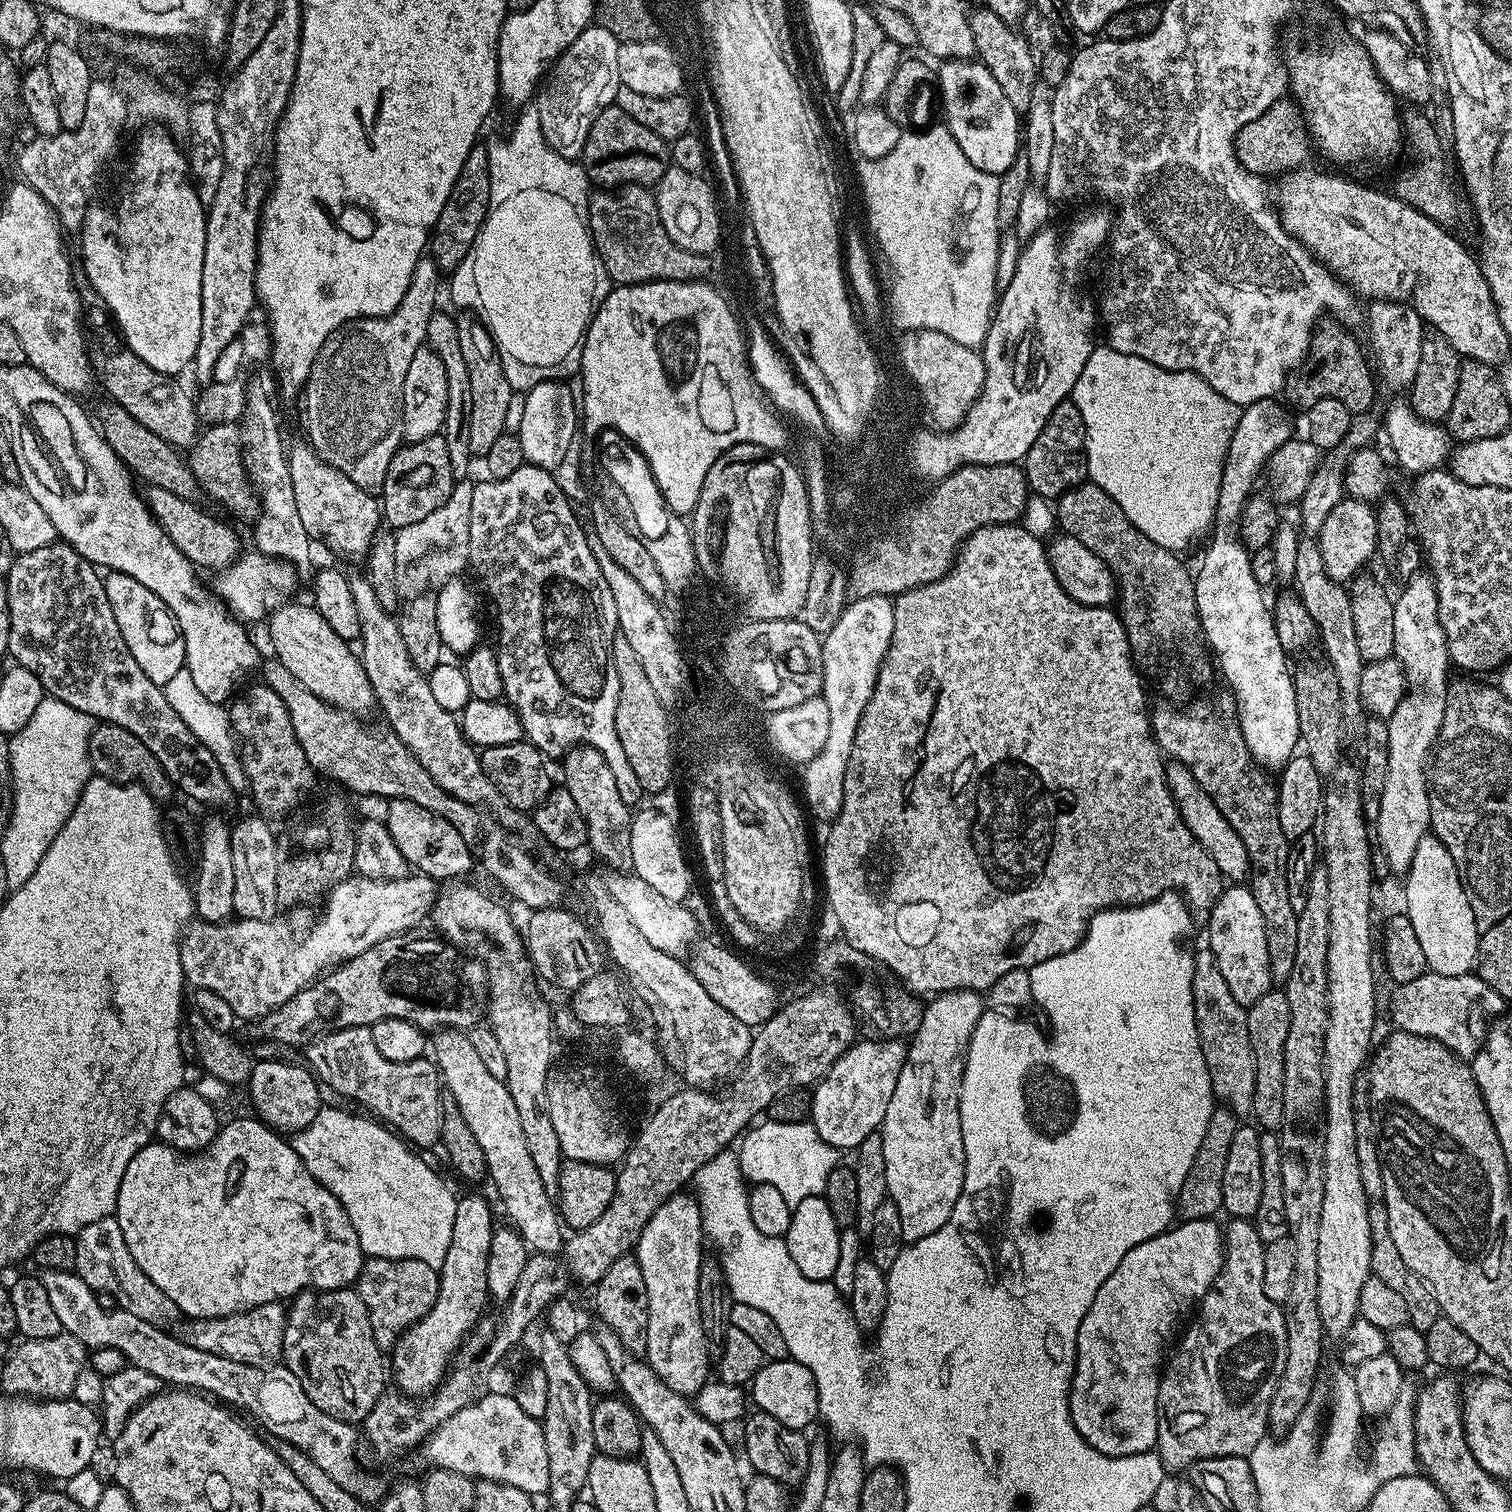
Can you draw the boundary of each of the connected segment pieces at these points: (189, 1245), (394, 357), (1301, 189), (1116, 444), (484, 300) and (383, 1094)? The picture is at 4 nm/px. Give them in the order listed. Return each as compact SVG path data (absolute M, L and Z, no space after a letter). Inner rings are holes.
M232 1120L219 1129L212 1144L203 1151L185 1154L176 1151L168 1144L153 1142L138 1150L134 1158L126 1166L122 1174L122 1182L118 1186L118 1198L116 1199L116 1211L114 1213L118 1226L122 1226L122 1238L126 1238L126 1246L130 1246L130 1254L134 1254L134 1262L174 1302L177 1313L193 1320L205 1320L206 1318L222 1318L230 1314L245 1312L251 1308L257 1308L263 1304L274 1304L295 1298L297 1294L305 1290L323 1290L325 1288L347 1288L355 1285L360 1279L360 1267L366 1259L364 1251L360 1249L358 1234L354 1234L354 1226L350 1226L350 1218L346 1210L322 1186L312 1177L310 1170L298 1158L298 1154L292 1149L291 1143L274 1128L269 1128L263 1120Z
M421 257L402 302L391 314L368 316L342 325L328 336L312 363L302 392L308 442L323 461L334 466L360 489L376 492L383 487L393 454L402 446L401 408L406 372L416 350L423 347L427 339L426 329L438 308L440 279L442 274L432 258Z
M1312 166L1285 172L1279 180L1276 192L1274 188L1274 204L1282 226L1320 263L1325 264L1333 276L1343 280L1357 297L1395 297L1399 293L1396 291L1400 288L1405 268L1412 275L1413 286L1420 288L1418 311L1421 317L1426 318L1427 327L1442 333L1460 357L1493 366L1503 365L1509 359L1510 342L1506 338L1502 322L1498 320L1498 310L1494 306L1490 286L1486 286L1479 259L1473 253L1471 256L1464 249L1463 242L1452 237L1455 235L1449 229L1435 224L1429 216L1400 200L1391 191L1379 192L1356 180L1331 176L1328 172L1315 172Z
M1097 346L1092 349L1090 358L1078 378L1070 397L1072 403L1078 406L1082 414L1084 423L1084 453L1088 456L1088 476L1091 483L1097 484L1130 518L1130 522L1136 527L1141 527L1146 538L1158 542L1164 548L1169 548L1171 552L1183 553L1183 548L1191 542L1195 536L1200 536L1209 531L1213 526L1216 507L1218 506L1219 484L1223 474L1224 461L1227 458L1228 447L1231 444L1232 435L1239 424L1241 409L1229 402L1214 386L1210 386L1193 372L1175 372L1166 370L1162 366L1154 366L1154 362L1146 362L1146 358L1138 358L1130 354L1122 354L1118 350L1107 346Z
M534 106L523 107L519 112L507 140L488 148L488 213L473 251L466 254L451 273L450 294L455 304L462 307L460 309L472 313L487 325L496 346L502 346L501 360L520 358L550 364L573 349L580 329L593 317L588 313L594 284L592 264L597 264L600 258L592 246L592 233L588 230L590 181L583 163L562 158L549 147Z
M368 1026L338 1028L329 1031L327 1035L321 1034L307 1045L306 1051L308 1051L307 1067L314 1073L317 1081L323 1082L325 1085L328 1083L338 1095L345 1096L348 1100L357 1100L362 1107L369 1108L369 1110L364 1110L371 1113L375 1119L395 1129L409 1145L420 1149L432 1148L435 1144L437 1147L441 1143L440 1131L444 1121L445 1101L440 1100L442 1084L434 1071L431 1059L421 1058L398 1063L388 1061L374 1044L374 1038L371 1037L371 1027Z

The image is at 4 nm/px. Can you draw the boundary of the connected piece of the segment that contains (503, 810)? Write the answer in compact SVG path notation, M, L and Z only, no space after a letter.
M354 574L348 576L350 594L354 596L354 607L358 610L360 623L359 647L364 647L362 659L366 678L370 678L370 686L376 695L379 711L384 711L388 719L387 727L396 733L396 737L403 742L416 761L454 798L467 804L483 806L495 816L503 828L513 834L532 832L534 825L527 815L519 812L490 782L480 765L480 752L468 743L461 730L461 721L453 712L441 707L434 699L430 690L427 675L410 662L410 654L406 654L406 642L402 642L400 625L397 617L389 609L384 608L374 598L374 590L370 586L367 575Z

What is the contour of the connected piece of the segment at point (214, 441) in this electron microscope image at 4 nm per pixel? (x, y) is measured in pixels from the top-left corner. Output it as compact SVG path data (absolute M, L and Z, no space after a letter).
M213 423L205 428L205 432L203 429L197 435L196 443L190 449L192 473L201 493L205 497L209 496L214 503L221 504L230 515L247 522L254 521L260 512L260 502L251 481L248 480L244 465L244 446L237 425Z

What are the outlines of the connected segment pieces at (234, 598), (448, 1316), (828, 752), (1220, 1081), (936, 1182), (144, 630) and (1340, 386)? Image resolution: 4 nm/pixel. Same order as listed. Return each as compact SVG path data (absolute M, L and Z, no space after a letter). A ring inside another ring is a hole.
M257 550L243 551L239 558L226 569L221 569L215 576L212 590L229 611L239 616L243 621L265 621L268 612L280 607L285 598L290 595L296 586L297 571L287 562L264 555Z
M478 1193L469 1196L461 1195L456 1201L454 1214L454 1230L450 1234L450 1250L446 1250L446 1258L440 1267L440 1289L434 1306L418 1322L414 1322L396 1339L390 1350L390 1376L396 1379L395 1387L408 1398L424 1398L435 1392L444 1383L450 1369L450 1361L465 1336L471 1331L472 1325L485 1315L484 1303L489 1303L488 1283L486 1282L486 1266L490 1262L490 1238L494 1231L492 1224L492 1208L488 1200Z
M870 596L861 600L853 600L845 607L838 622L822 640L822 695L826 707L830 710L830 730L822 750L814 754L809 764L803 765L804 800L808 808L820 820L835 821L842 810L844 783L846 782L846 762L850 762L850 749L854 747L854 734L858 730L858 722L862 722L862 714L874 694L876 679L884 661L886 650L890 646L890 638L894 634L893 601L887 596Z
M1206 946L1201 947L1201 952L1198 951L1193 955L1194 974L1192 975L1192 993L1194 994L1194 1014L1196 1015L1196 1025L1198 1026L1198 1038L1202 1046L1202 1054L1206 1058L1206 1066L1210 1074L1210 1082L1212 1083L1212 1095L1217 1101L1223 1102L1227 1107L1231 1108L1236 1113L1237 1117L1247 1117L1252 1110L1254 1102L1254 1074L1256 1073L1256 1059L1254 1058L1254 1050L1250 1046L1250 1030L1248 1029L1248 1014L1245 1005L1240 1004L1235 1000L1234 994L1230 994L1230 986L1226 986L1226 978L1222 978L1222 970L1218 970L1218 962L1214 958L1214 954Z
M961 990L959 992L942 992L931 997L923 1005L924 1017L921 1018L921 1025L918 1030L910 1037L906 1062L902 1066L902 1074L898 1074L898 1086L894 1086L894 1094L890 1097L890 1106L886 1106L886 1118L879 1131L882 1138L882 1150L886 1154L886 1186L888 1187L889 1197L898 1206L898 1218L902 1218L902 1234L905 1241L911 1242L921 1240L924 1236L934 1234L950 1218L954 1210L954 1202L964 1189L964 1147L962 1146L962 1126L960 1125L960 1087L964 1077L964 1061L968 1050L968 1043L972 1041L972 1031L976 1028L982 1015L980 1008L981 993L976 990Z
M108 574L103 581L104 593L110 598L114 618L122 630L122 638L126 638L126 646L130 646L130 654L134 654L134 662L142 666L142 674L146 674L150 682L167 686L170 678L185 667L183 635L171 610L158 594L154 594L154 590L146 590L138 578Z
M1321 322L1316 325L1302 370L1289 379L1286 396L1289 396L1300 410L1307 410L1314 406L1314 402L1322 402L1322 398L1338 398L1338 402L1342 402L1346 410L1360 414L1366 411L1376 398L1378 380L1374 375L1373 365L1366 352L1364 357L1359 342L1348 333L1349 329L1345 325L1339 322L1328 323L1332 324Z

